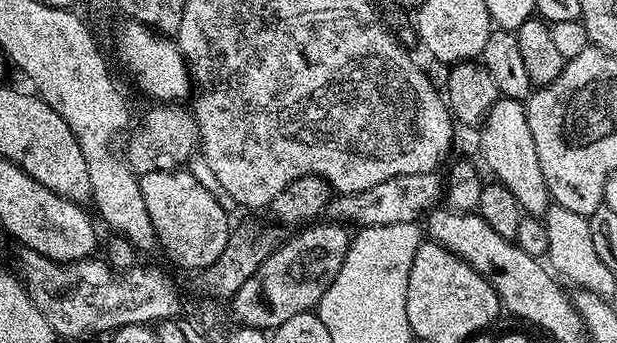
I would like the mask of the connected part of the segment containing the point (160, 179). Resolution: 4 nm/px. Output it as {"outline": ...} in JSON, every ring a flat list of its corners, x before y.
{"outline":[[188,170,145,172,139,177,140,189,159,247,164,247,165,254,178,267,203,270,226,250,230,235,228,212,216,201,217,193,211,187,208,189,194,173,184,171]]}

